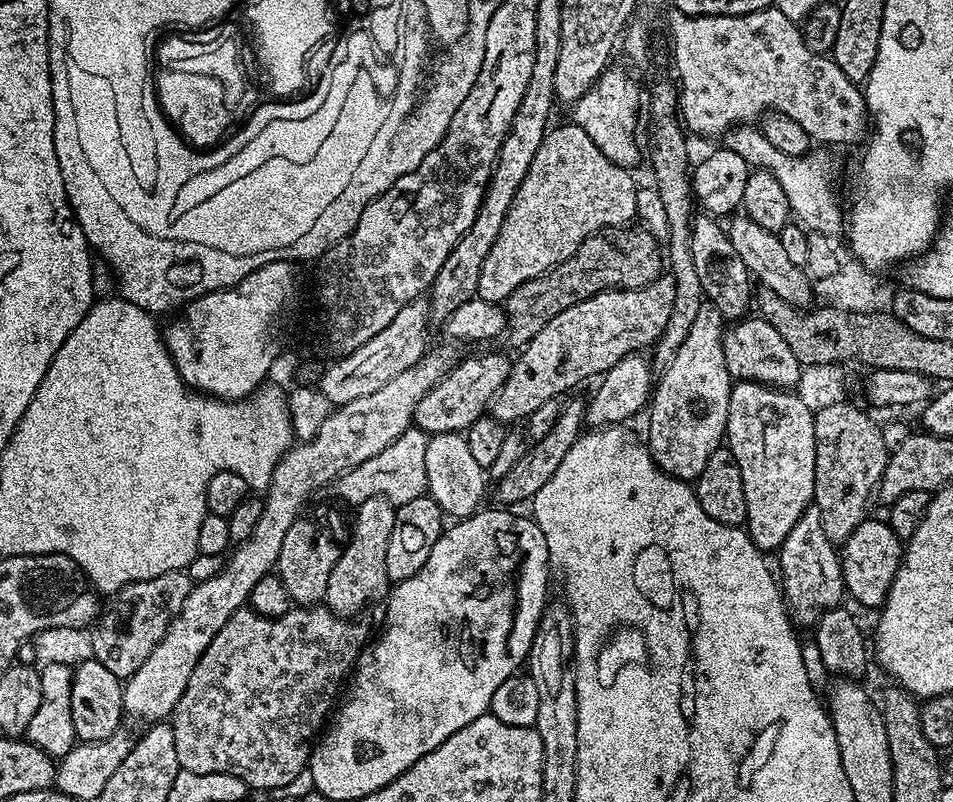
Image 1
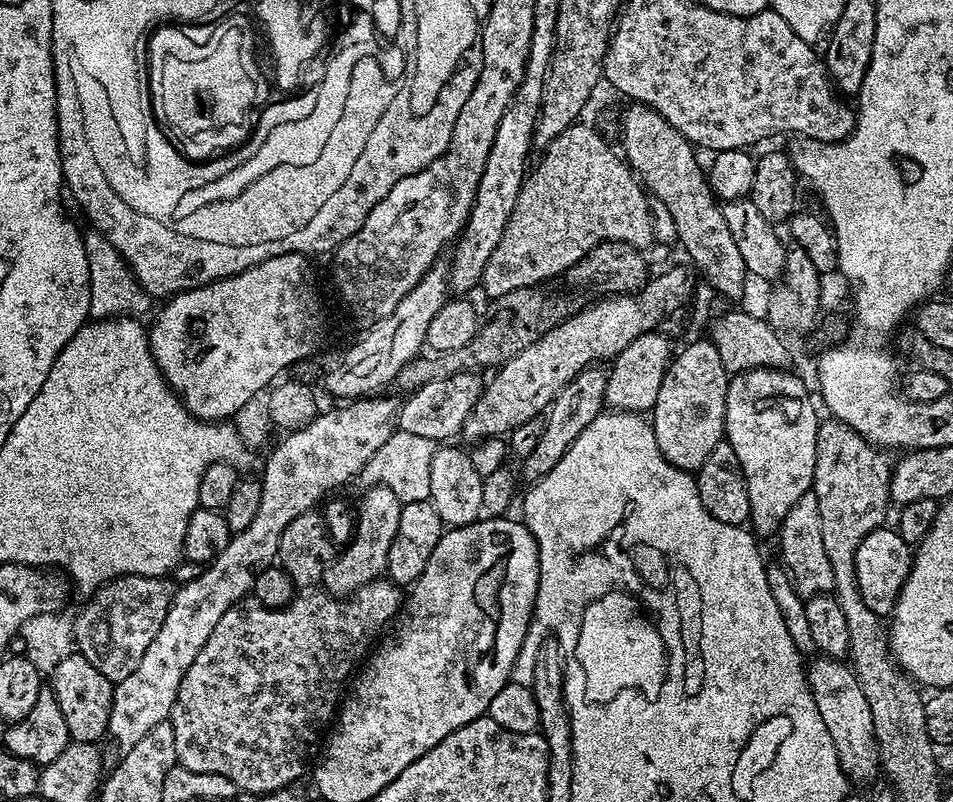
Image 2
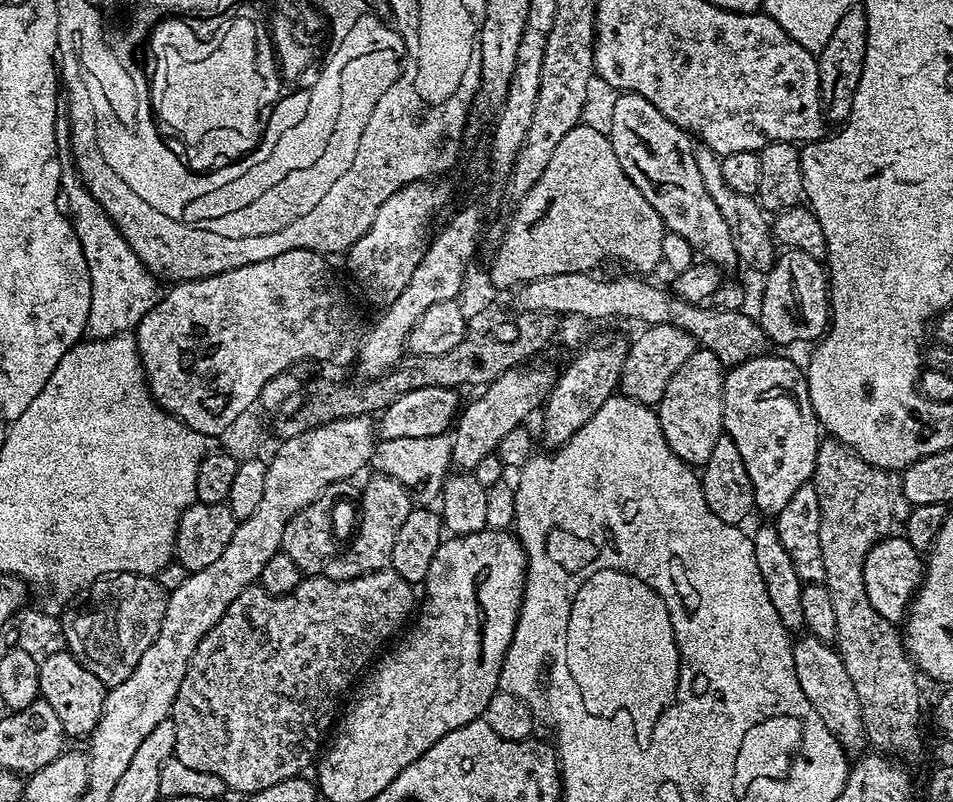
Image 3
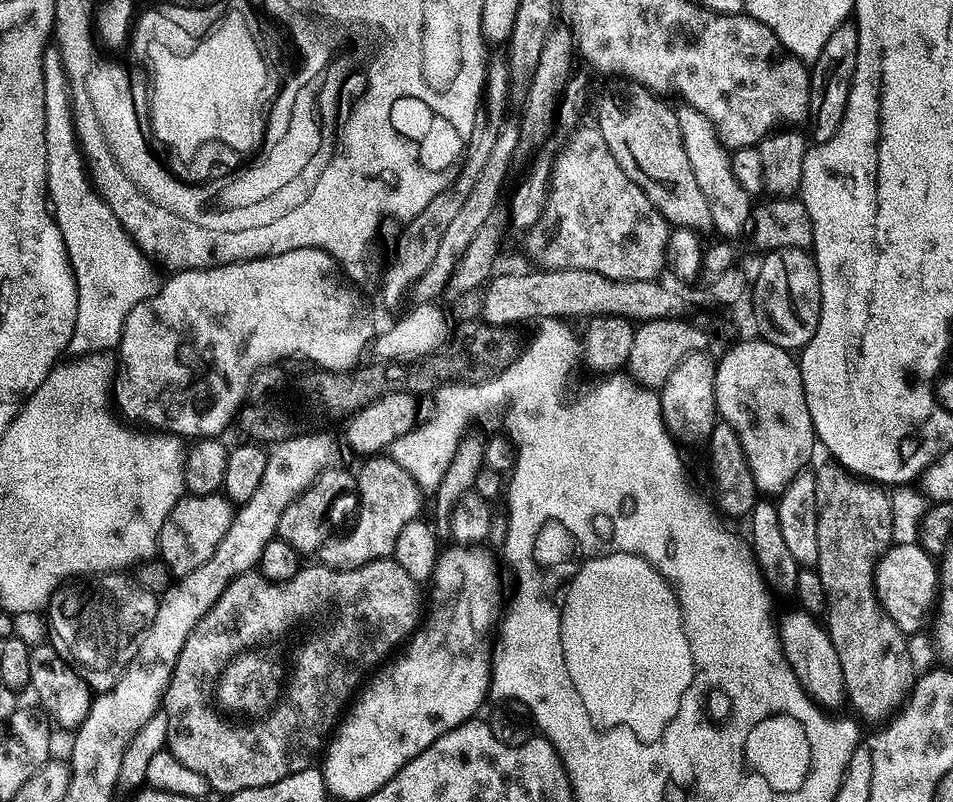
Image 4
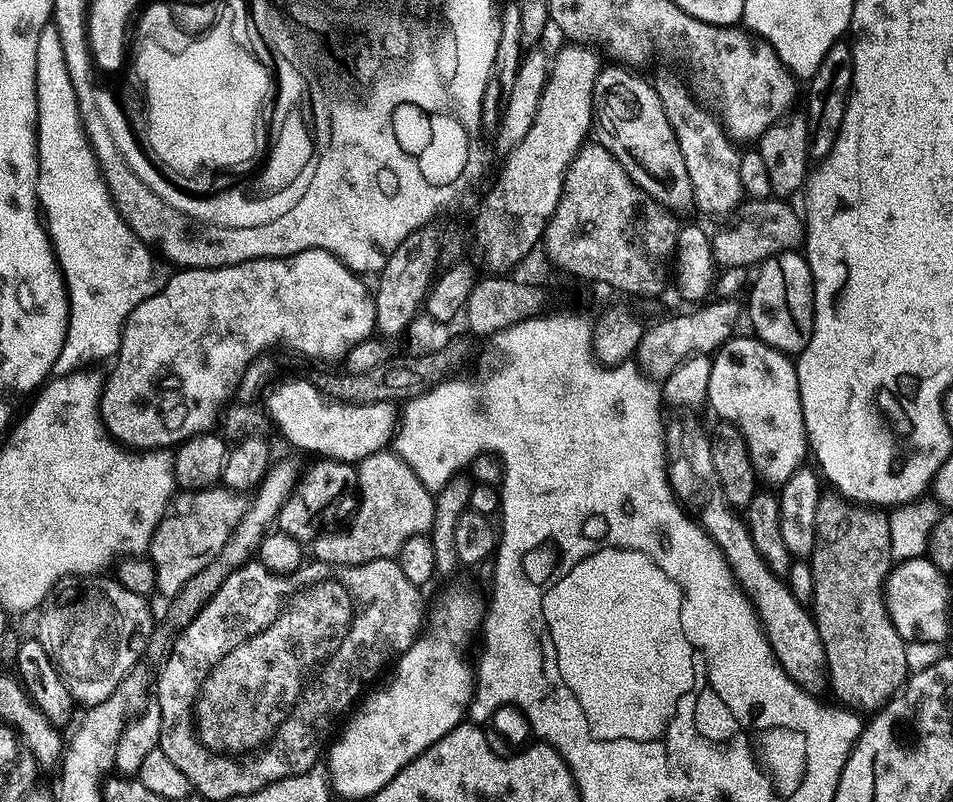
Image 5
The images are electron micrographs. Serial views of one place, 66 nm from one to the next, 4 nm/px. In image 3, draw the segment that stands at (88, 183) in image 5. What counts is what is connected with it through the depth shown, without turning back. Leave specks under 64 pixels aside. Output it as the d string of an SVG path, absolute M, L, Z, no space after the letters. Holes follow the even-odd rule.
M68 170L61 175L60 187L63 199L68 199L67 211L70 213L72 229L76 231L76 237L82 246L82 254L88 267L88 281L92 287L87 335L106 339L108 336L127 333L135 329L141 318L156 305L157 277L145 268L132 248L120 237L98 202L84 189L75 171Z

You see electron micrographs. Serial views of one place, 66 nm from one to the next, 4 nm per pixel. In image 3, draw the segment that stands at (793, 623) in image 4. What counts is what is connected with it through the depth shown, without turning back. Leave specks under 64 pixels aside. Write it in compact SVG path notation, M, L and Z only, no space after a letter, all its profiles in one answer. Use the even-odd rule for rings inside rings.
M804 634L800 638L800 641L797 639L793 643L792 653L794 654L794 670L798 674L798 686L802 686L802 694L810 698L810 706L814 706L818 718L822 718L826 730L830 730L830 734L843 746L845 753L852 754L856 751L859 753L861 751L859 748L865 747L866 744L864 715L860 709L858 694L854 694L854 682L850 682L850 674L846 674L846 666L842 662L839 651L831 643L819 640L817 636Z

